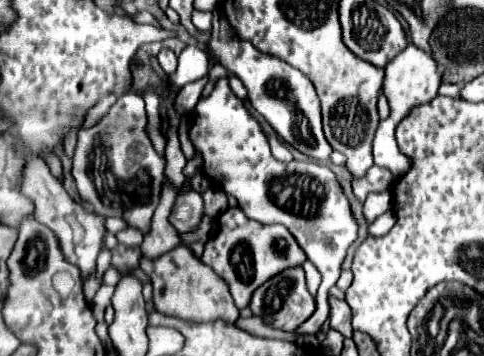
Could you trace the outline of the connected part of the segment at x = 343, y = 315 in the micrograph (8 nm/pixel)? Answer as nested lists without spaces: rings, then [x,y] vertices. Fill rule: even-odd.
[[[330,298],[330,328],[338,330],[345,338],[351,338],[353,329],[351,326],[352,313],[350,306],[346,304],[346,300],[338,300],[338,298]]]

